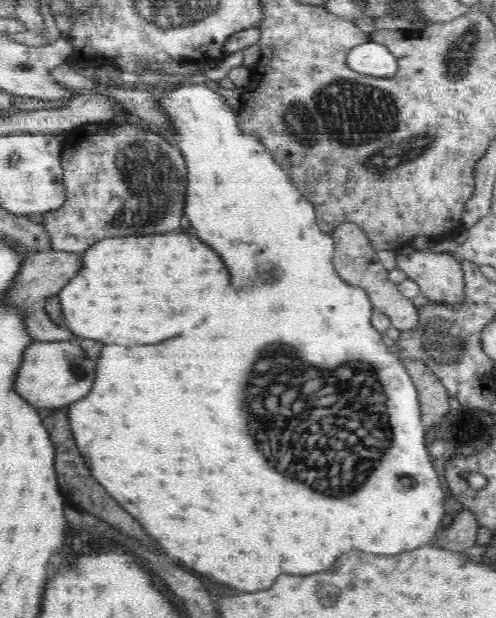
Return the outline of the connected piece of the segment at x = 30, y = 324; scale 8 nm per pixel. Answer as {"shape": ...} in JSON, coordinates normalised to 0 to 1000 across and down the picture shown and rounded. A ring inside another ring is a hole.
{"shape":[[[69,497],[48,515],[50,534],[71,553],[143,552],[149,540],[133,528],[115,528],[85,497]]]}

